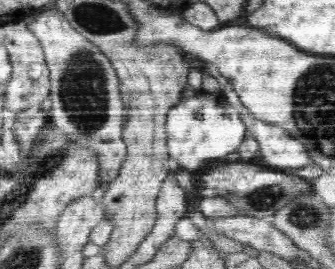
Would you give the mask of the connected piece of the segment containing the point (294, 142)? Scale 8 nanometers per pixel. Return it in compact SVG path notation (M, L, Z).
M211 63L207 64L202 70L209 73L211 76L217 77L220 84L219 92L223 94L227 99L227 102L231 104L231 106L234 106L240 113L241 119L243 119L243 122L245 123L247 134L250 134L257 140L259 154L264 162L264 166L287 172L289 168L303 168L312 163L311 157L309 156L310 151L303 146L303 144L305 144L304 142L297 140L297 138L293 138L293 135L290 135L285 129L281 128L281 126L275 126L275 124L271 124L270 122L263 122L262 120L254 118L254 116L248 112L248 108L240 101L239 95L234 91L232 82L221 75L219 69L217 69L215 65Z

